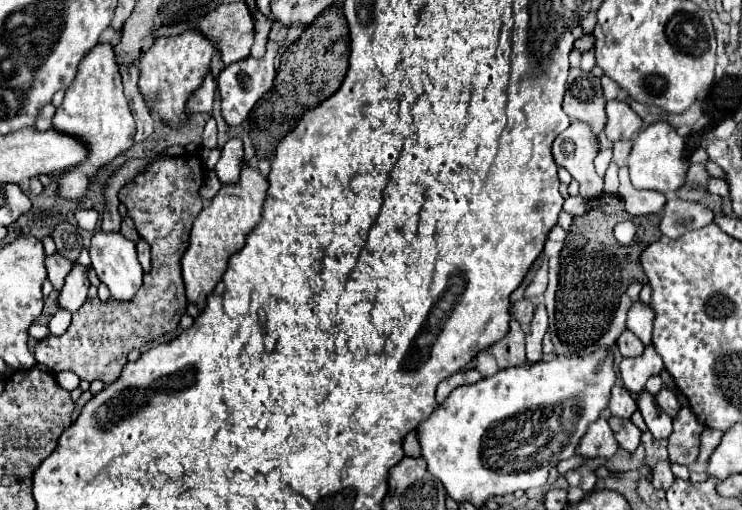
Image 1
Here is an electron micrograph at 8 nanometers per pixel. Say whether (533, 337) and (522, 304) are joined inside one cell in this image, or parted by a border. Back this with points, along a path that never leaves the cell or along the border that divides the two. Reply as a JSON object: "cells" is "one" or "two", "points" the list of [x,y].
{"cells":"two","points":[[525,332],[528,331],[529,325],[531,324],[531,319],[534,315],[534,307]]}

